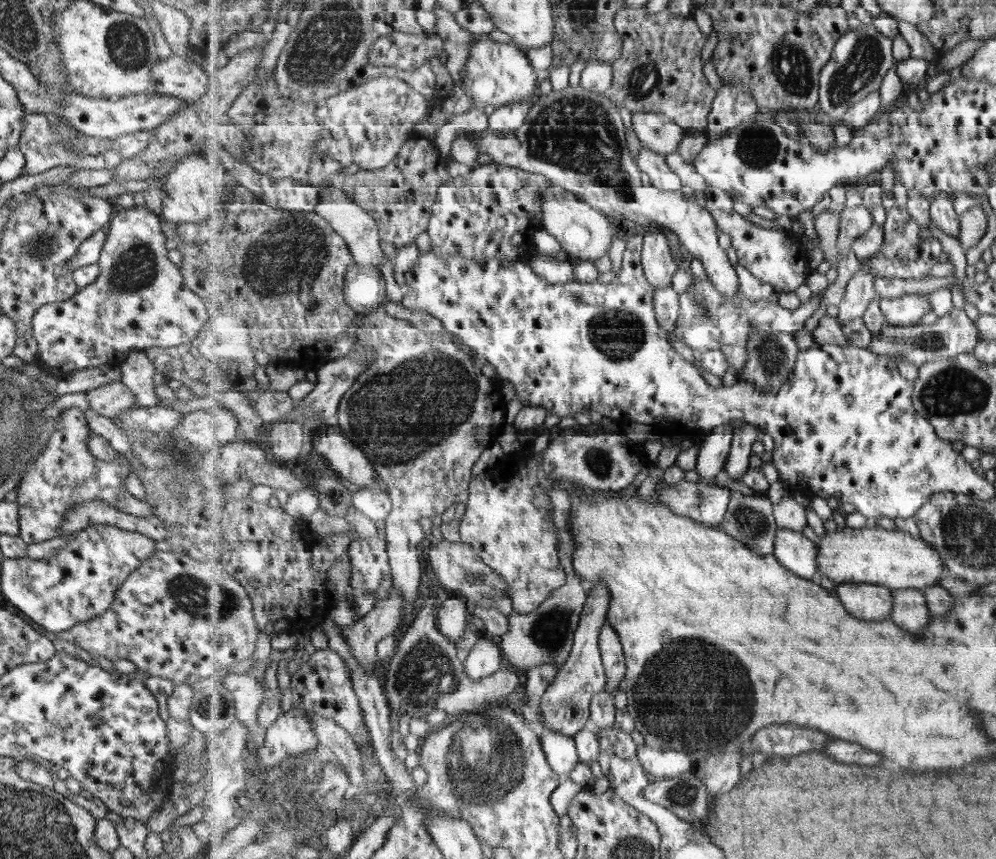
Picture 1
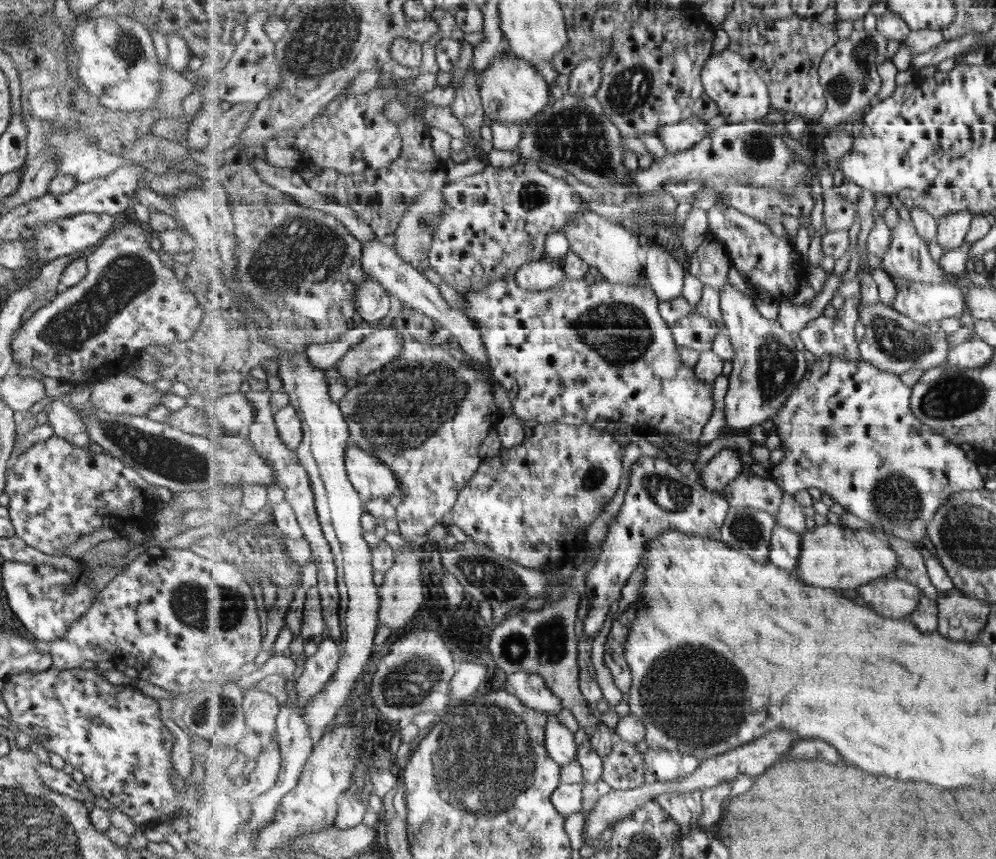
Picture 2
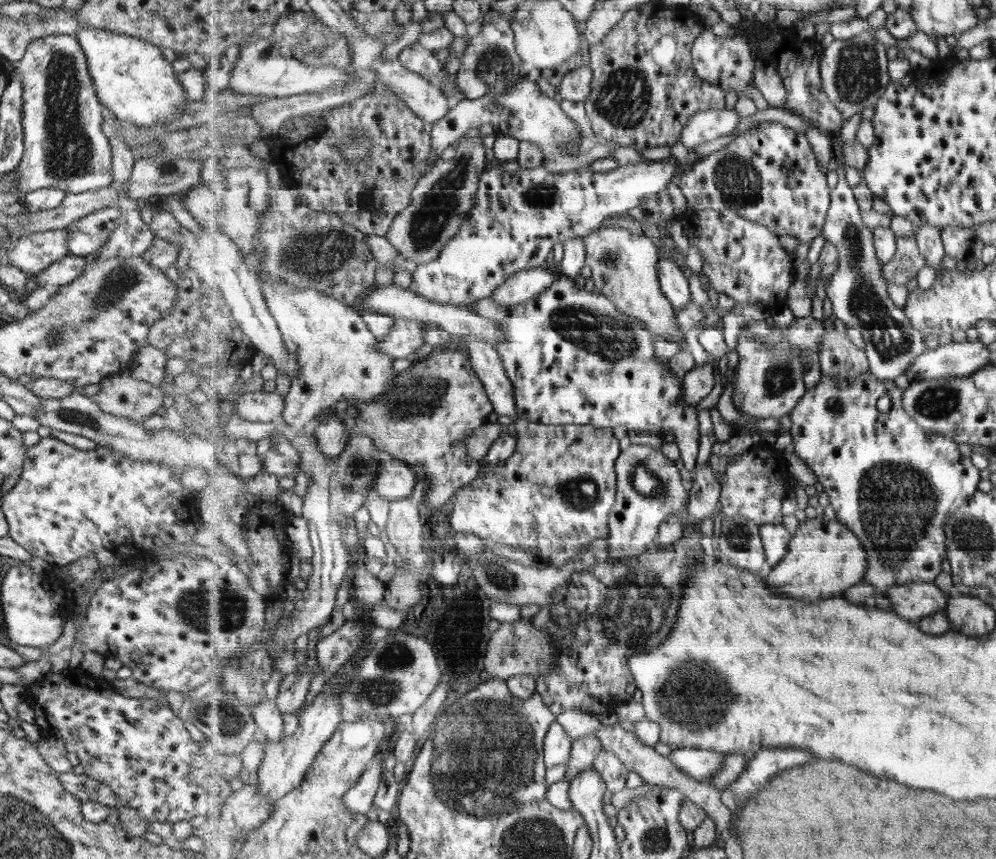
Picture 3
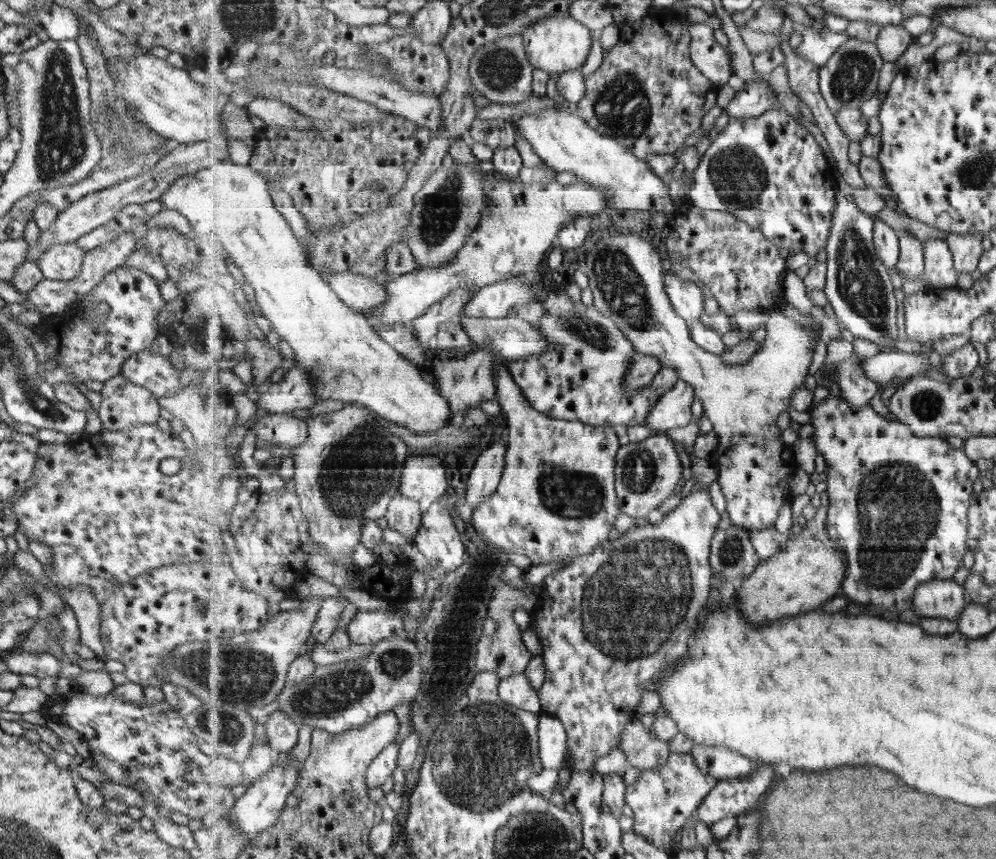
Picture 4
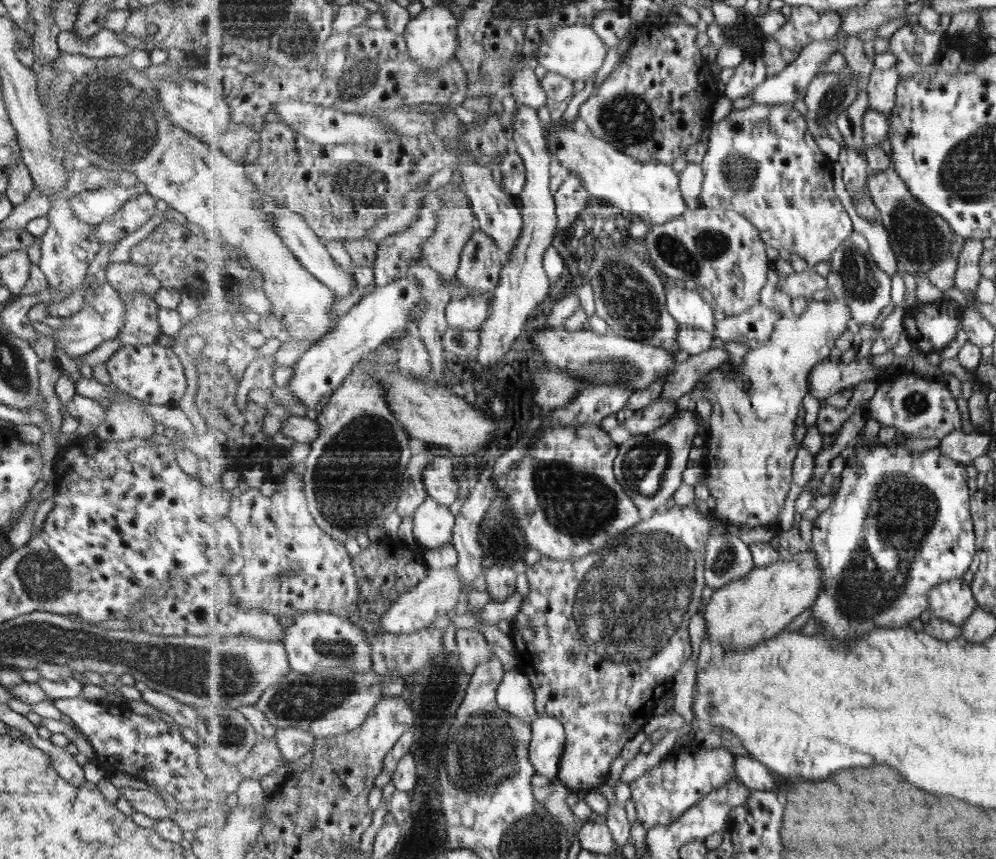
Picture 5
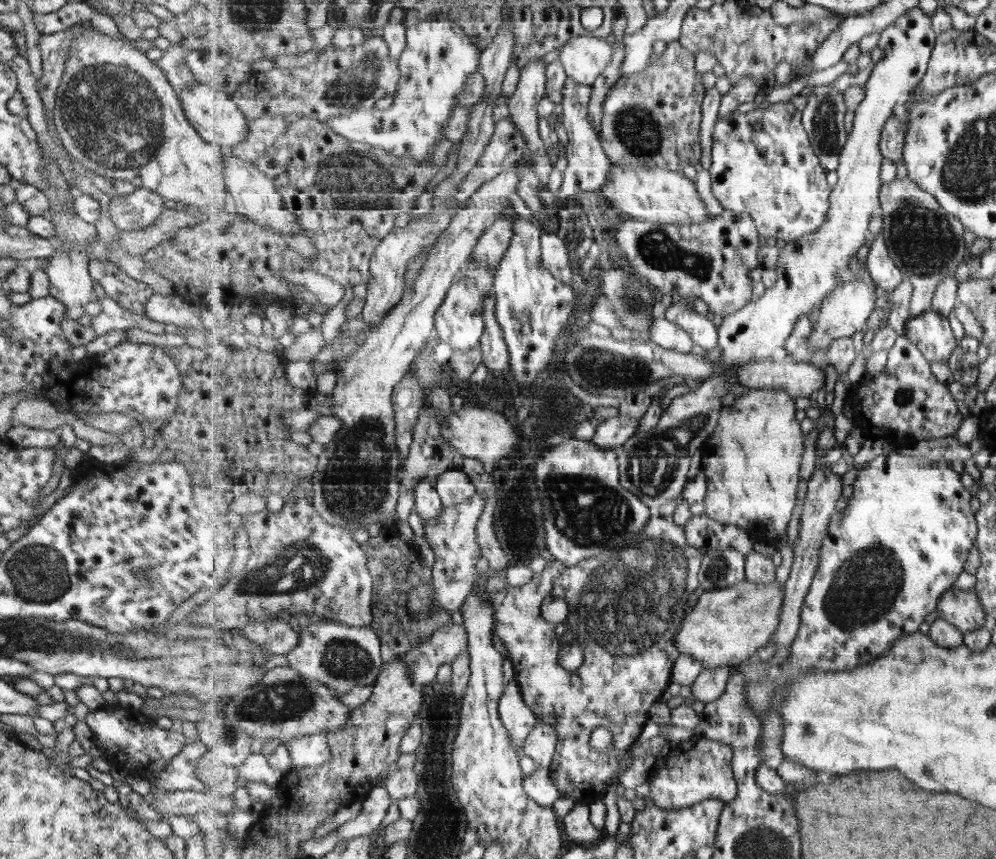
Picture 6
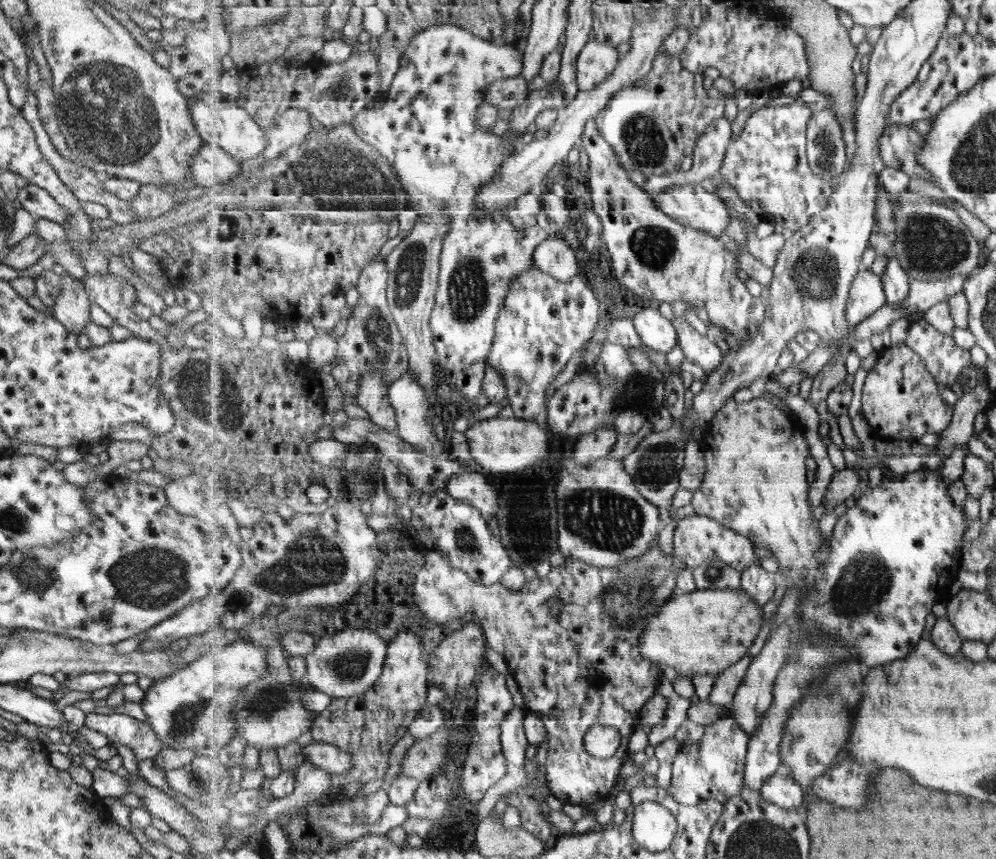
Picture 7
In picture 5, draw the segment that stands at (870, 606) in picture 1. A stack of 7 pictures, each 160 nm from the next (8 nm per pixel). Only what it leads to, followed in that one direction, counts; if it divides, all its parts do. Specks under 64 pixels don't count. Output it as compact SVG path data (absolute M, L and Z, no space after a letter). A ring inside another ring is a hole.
M951 579L933 587L929 604L932 616L944 618L961 627L978 607L971 585L963 583L962 579Z

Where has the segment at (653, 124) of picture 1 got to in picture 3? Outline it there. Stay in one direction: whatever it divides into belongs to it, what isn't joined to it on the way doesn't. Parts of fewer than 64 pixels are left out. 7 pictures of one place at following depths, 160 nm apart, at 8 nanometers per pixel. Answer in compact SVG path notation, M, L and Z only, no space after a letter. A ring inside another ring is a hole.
M707 109L693 115L685 125L681 142L690 148L696 149L707 140L717 140L721 136L731 134L739 126L739 112L737 110Z

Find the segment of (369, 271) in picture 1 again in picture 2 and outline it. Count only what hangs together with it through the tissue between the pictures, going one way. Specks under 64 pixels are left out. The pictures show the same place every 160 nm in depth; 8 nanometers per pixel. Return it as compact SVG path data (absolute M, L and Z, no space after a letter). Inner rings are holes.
M367 274L365 283L356 291L356 312L365 322L378 326L391 310L389 294L380 281L376 282Z

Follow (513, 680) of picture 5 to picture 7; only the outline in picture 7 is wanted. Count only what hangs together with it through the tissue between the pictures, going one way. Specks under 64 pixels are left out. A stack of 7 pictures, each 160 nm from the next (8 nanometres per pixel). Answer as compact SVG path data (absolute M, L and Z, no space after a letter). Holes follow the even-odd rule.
M515 707L505 717L502 728L502 750L509 764L525 766L527 760L527 748L530 744L525 731L525 718L527 718L527 710Z

